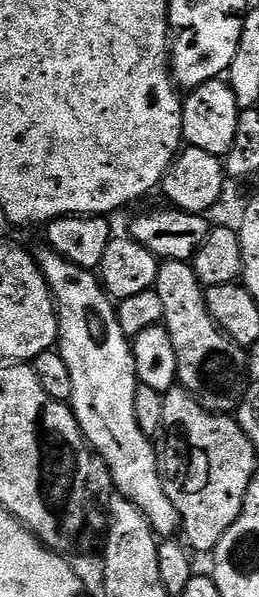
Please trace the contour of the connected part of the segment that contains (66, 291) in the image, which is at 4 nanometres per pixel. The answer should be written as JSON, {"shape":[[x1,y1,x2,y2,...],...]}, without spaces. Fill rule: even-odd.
{"shape":[[37,250,34,258,56,300,56,312,60,316,58,352,72,382,70,406,78,425,88,446,99,458,100,455,104,458,115,490,142,509,157,536,175,536,180,531,180,514,174,509,174,501,166,497,158,470,157,448,150,436,138,429,138,417,134,417,136,362,130,337,122,333,116,316,117,304,104,290,96,271,74,265,74,261,66,261,66,257,54,250,43,250]]}

